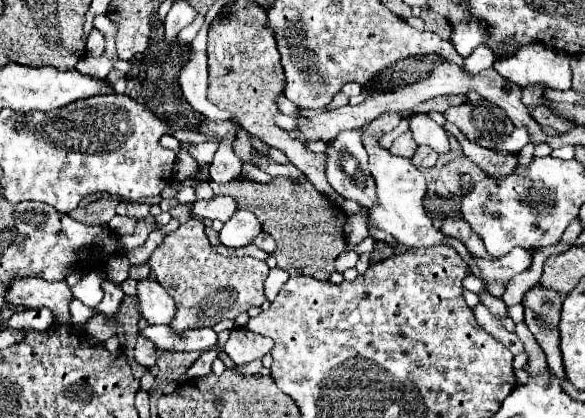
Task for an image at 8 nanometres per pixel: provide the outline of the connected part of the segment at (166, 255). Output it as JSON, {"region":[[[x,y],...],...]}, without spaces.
{"region":[[[200,219],[182,223],[174,233],[164,237],[148,261],[158,283],[168,289],[176,301],[176,317],[170,323],[174,331],[214,327],[222,319],[234,319],[250,307],[260,307],[266,301],[264,281],[270,267],[254,257],[224,257],[204,233]]]}

